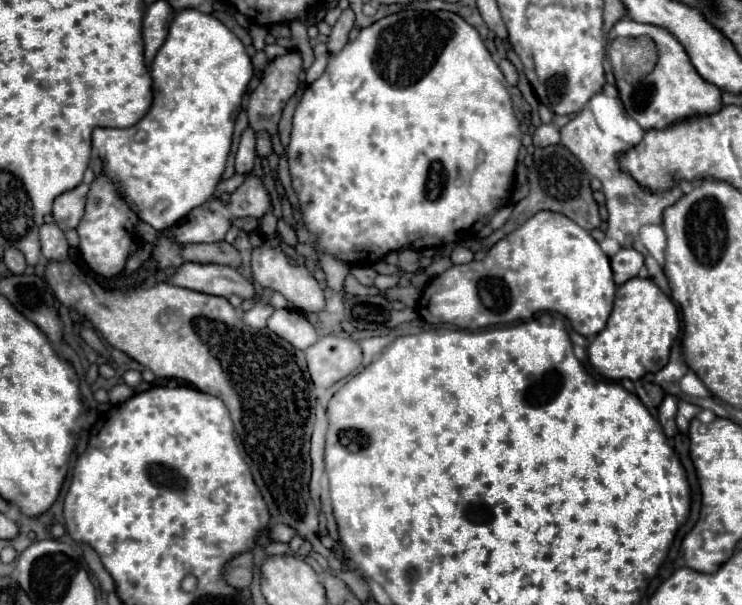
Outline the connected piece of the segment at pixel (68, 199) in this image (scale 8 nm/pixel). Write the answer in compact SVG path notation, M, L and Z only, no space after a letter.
M79 184L77 188L61 194L53 202L53 218L61 230L71 230L79 224L79 220L85 214L85 198L87 198L89 186Z

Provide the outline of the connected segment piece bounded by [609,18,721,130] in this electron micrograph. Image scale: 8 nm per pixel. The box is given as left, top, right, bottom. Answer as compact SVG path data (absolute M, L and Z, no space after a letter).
M621 18L609 32L611 40L617 36L623 36L623 38L651 36L657 44L657 50L659 50L659 62L653 68L653 72L647 74L643 84L617 86L619 98L625 106L625 112L643 130L663 130L663 128L669 128L669 126L683 122L687 118L709 116L709 114L715 114L717 110L721 110L721 90L717 86L705 82L697 74L697 70L689 62L685 48L675 40L675 36L671 32L667 32L665 28L653 26L653 24L641 24L641 22L635 22L631 18Z

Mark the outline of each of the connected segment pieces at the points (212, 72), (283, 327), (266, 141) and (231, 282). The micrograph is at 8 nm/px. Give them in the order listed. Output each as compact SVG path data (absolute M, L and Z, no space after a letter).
M181 10L171 22L167 40L151 64L151 76L155 100L147 116L131 128L95 128L93 148L103 162L103 174L119 188L129 208L139 220L161 232L213 196L231 150L233 124L241 110L243 92L253 78L253 64L243 42L223 22L199 10Z
M287 308L275 310L267 320L267 328L277 336L285 338L287 342L291 342L293 346L297 346L297 350L309 348L319 338L315 328L307 322L305 316Z
M259 130L259 136L257 136L257 152L259 152L261 158L271 152L271 138L267 136L265 130Z
M183 262L181 266L173 268L169 282L175 286L183 286L213 296L225 296L225 298L237 294L245 300L255 294L251 282L247 282L235 268L221 264Z

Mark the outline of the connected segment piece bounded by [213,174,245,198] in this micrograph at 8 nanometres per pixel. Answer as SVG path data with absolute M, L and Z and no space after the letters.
M235 174L235 176L231 176L229 180L223 180L223 182L217 186L217 192L215 192L213 198L219 198L221 192L229 192L229 194L231 194L243 180L245 180L245 176L241 176L241 174Z

